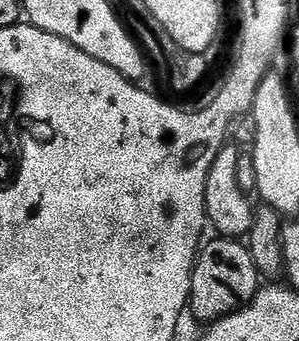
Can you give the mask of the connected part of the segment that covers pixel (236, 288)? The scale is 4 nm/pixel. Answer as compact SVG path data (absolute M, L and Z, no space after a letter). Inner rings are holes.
M215 239L203 246L197 252L196 266L192 268L192 296L190 298L191 312L196 312L196 317L203 323L218 321L222 317L228 317L232 313L237 313L239 309L249 305L257 295L262 285L262 275L256 269L256 264L252 258L247 244L240 239Z

